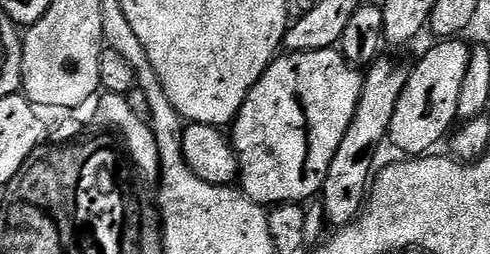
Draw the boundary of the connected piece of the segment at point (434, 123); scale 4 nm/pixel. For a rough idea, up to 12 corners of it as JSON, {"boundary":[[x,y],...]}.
{"boundary":[[445,39],[404,78],[388,144],[425,155],[458,120],[470,46]]}

